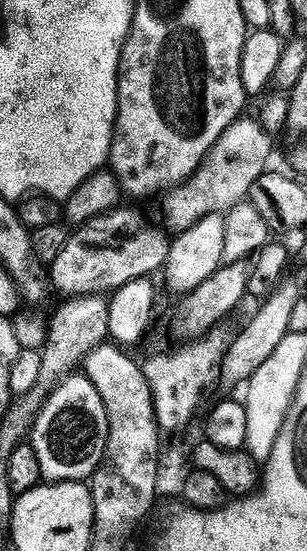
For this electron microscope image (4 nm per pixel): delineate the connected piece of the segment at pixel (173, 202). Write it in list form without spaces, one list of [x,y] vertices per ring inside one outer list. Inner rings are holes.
[[[243,116],[231,123],[231,127],[219,137],[217,144],[190,180],[166,195],[164,201],[168,218],[179,222],[178,229],[184,231],[205,215],[224,213],[242,203],[254,182],[269,170],[267,161],[271,158],[270,136],[269,130],[254,117],[251,119]]]

